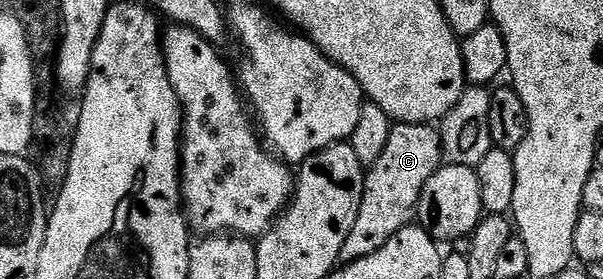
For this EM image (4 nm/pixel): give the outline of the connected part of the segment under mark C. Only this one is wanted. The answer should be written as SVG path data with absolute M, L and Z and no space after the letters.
M402 122L394 125L391 136L387 140L387 148L383 148L383 156L379 156L379 160L375 160L375 164L368 167L363 200L359 204L359 216L355 216L355 228L351 228L351 233L343 244L340 261L342 263L354 262L363 256L371 256L371 252L379 252L379 248L383 248L383 244L387 244L387 240L391 240L395 232L410 225L417 212L423 184L427 184L427 180L431 180L431 176L440 170L442 165L441 136L432 125L420 122Z

